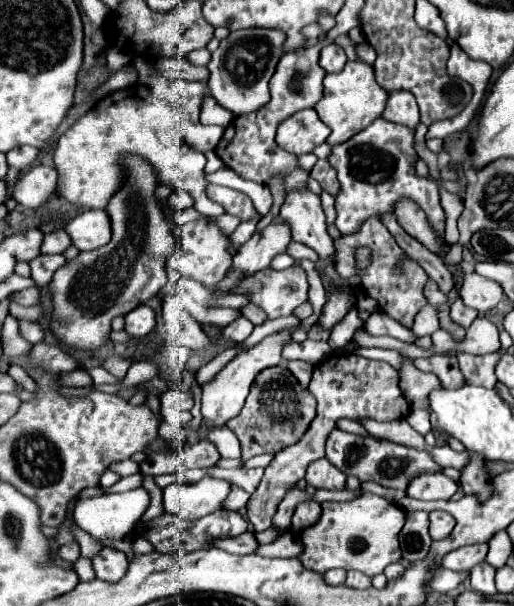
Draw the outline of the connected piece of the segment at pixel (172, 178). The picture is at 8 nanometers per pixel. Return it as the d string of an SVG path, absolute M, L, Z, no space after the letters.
M135 83L127 89L115 91L105 99L97 101L91 111L77 119L77 123L67 129L55 149L55 169L59 171L61 197L83 209L105 209L109 197L123 181L123 169L119 167L119 157L123 153L139 153L157 171L159 183L171 183L173 187L193 195L195 209L207 217L219 217L225 209L207 197L207 179L203 175L205 155L197 153L185 141L167 127L167 103L155 97L147 99L151 91Z

